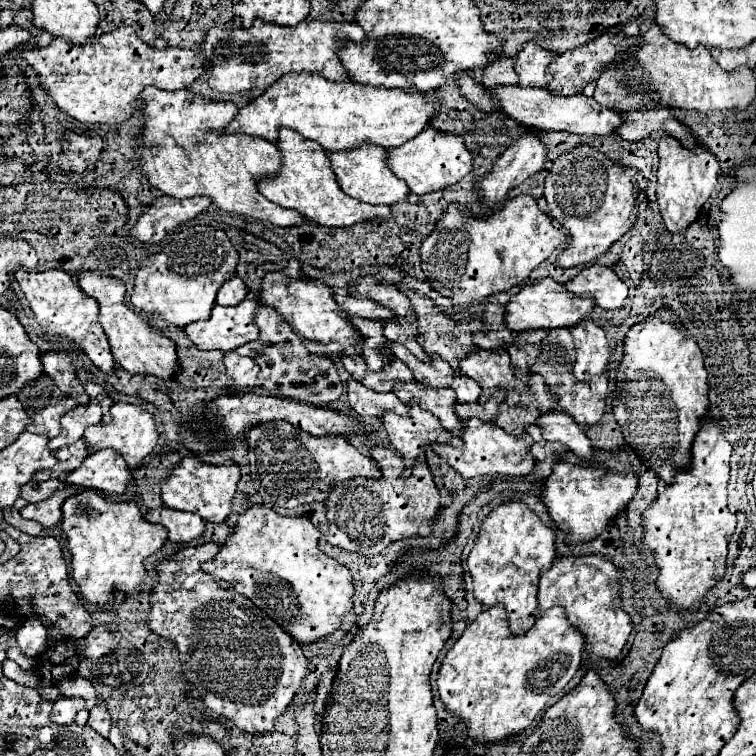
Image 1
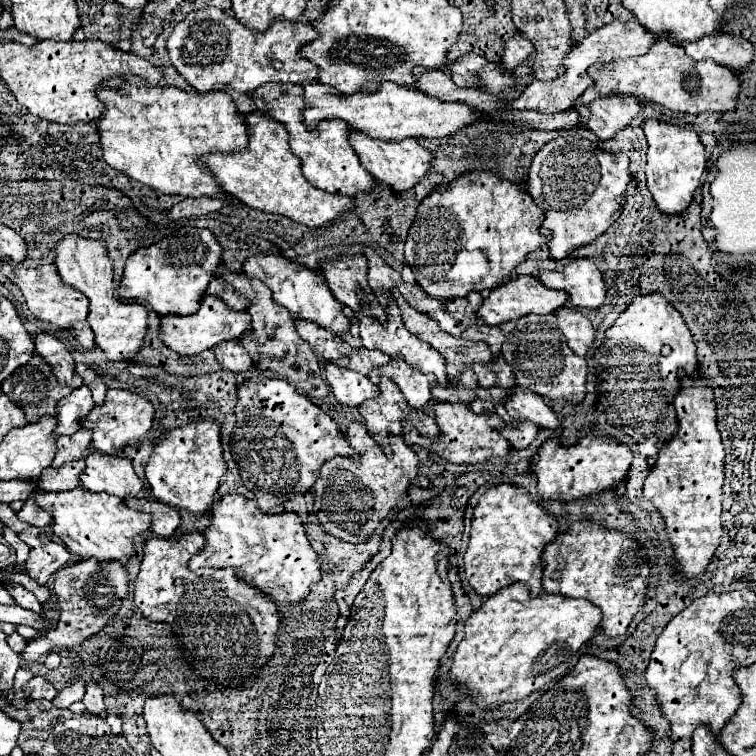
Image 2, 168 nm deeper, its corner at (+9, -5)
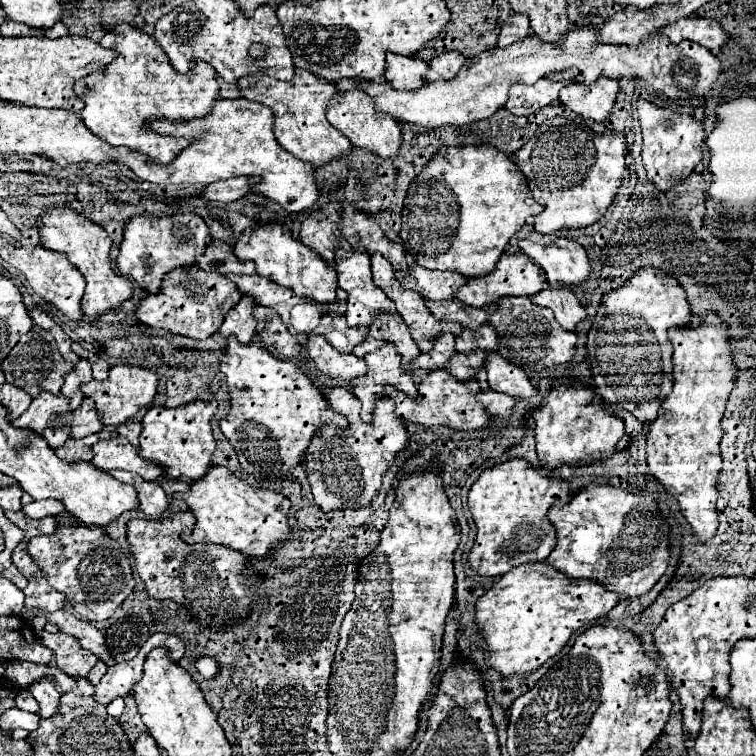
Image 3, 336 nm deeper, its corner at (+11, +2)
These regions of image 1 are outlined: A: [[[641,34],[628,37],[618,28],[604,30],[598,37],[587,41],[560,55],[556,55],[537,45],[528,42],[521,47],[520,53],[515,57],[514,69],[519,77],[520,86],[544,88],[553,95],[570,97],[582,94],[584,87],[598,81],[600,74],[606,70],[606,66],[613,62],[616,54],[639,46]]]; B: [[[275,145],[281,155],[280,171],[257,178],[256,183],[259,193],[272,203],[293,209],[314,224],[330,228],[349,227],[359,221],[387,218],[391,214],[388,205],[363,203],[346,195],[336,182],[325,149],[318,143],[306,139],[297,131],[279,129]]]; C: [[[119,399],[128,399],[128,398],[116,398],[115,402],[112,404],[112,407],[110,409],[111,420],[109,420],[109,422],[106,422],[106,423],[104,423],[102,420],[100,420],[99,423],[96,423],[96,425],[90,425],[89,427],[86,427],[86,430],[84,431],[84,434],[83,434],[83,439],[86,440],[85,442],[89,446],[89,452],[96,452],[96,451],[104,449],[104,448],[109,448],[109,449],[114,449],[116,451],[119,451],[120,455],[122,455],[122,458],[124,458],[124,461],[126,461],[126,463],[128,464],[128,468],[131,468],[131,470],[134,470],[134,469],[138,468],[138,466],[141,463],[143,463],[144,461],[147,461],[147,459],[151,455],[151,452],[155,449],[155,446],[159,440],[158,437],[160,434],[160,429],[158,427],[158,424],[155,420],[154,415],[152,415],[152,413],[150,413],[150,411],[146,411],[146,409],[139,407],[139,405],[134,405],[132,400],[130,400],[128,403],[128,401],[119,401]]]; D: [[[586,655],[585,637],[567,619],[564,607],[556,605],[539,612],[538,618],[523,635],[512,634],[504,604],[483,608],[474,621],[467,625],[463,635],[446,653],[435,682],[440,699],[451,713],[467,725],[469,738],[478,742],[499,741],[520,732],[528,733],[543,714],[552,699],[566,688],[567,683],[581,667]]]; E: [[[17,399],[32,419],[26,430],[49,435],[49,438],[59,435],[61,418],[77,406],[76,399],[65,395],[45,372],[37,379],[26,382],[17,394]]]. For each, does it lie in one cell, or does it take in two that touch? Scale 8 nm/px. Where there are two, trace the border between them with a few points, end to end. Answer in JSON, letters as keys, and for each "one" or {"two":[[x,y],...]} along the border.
{"A":{"two":[[556,55],[547,66],[550,78],[542,87]]},"B":"one","C":"one","D":"one","E":"one"}

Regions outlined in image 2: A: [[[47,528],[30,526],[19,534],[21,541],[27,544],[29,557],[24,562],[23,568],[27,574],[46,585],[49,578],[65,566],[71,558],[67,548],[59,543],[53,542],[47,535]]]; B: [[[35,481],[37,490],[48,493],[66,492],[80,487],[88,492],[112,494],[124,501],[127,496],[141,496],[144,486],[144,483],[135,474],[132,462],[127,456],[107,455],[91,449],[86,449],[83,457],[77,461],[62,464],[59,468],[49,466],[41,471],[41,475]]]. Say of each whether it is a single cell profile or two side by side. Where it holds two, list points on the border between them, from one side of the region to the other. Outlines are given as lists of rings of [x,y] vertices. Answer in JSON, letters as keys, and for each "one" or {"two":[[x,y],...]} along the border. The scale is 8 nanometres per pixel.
{"A":"one","B":{"two":[[91,450],[83,459],[85,466],[77,478],[78,486]]}}

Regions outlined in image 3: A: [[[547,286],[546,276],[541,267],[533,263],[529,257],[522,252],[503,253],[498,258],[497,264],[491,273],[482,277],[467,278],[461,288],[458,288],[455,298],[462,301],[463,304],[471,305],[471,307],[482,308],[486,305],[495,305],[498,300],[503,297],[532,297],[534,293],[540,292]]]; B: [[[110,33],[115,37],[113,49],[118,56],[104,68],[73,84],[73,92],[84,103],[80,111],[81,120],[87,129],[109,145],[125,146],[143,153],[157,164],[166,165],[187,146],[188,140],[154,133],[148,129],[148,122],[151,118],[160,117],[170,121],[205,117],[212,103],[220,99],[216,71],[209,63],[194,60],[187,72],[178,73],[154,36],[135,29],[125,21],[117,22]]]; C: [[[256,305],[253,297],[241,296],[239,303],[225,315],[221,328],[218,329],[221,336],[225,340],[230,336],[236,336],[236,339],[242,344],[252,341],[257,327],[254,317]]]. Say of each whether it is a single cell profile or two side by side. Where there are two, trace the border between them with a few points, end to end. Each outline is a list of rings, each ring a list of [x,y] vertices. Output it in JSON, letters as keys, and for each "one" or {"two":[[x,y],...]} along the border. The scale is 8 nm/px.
{"A":"one","B":"one","C":"one"}

